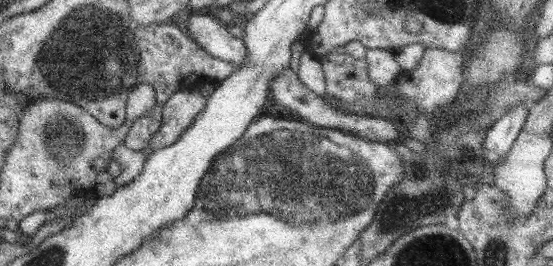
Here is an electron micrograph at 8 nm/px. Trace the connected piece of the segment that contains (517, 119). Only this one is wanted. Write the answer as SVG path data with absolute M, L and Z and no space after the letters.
M521 101L484 130L481 144L482 149L487 151L486 158L490 165L498 160L498 156L502 157L511 148L513 141L520 133L527 113L528 107L525 107Z

